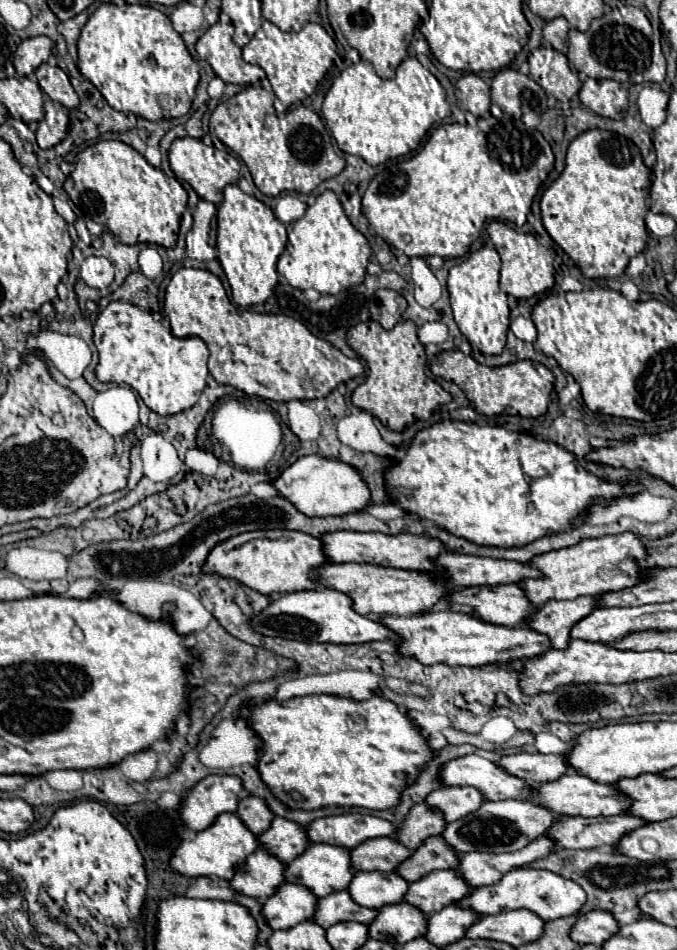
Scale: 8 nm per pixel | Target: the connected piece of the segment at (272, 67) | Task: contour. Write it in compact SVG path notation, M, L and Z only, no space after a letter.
M263 20L261 30L243 46L243 60L257 64L265 70L274 93L274 108L277 112L284 112L295 103L311 96L331 68L335 56L335 42L333 38L319 26L319 24L305 24L301 32L281 32L269 20Z

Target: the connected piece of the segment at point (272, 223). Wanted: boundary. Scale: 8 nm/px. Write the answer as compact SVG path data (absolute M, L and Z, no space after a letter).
M237 184L227 186L225 198L217 210L217 252L219 252L217 258L231 284L231 296L235 304L239 304L241 308L247 308L247 306L265 302L273 294L277 284L277 260L283 254L285 246L287 246L287 232L285 232L285 226L275 218L273 210L265 206L261 200L257 200L255 196L245 194Z

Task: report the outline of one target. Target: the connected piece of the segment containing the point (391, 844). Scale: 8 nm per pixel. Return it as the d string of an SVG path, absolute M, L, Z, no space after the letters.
M371 838L351 850L351 866L363 872L393 872L407 856L411 856L411 850L393 838Z

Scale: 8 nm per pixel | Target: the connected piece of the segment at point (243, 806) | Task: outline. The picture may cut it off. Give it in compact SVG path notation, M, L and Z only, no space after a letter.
M249 796L245 800L239 800L239 808L235 812L243 824L247 824L247 828L251 828L251 832L259 834L263 830L269 828L271 820L273 820L273 814L271 810L267 808L265 800L261 798L255 798L255 796Z

